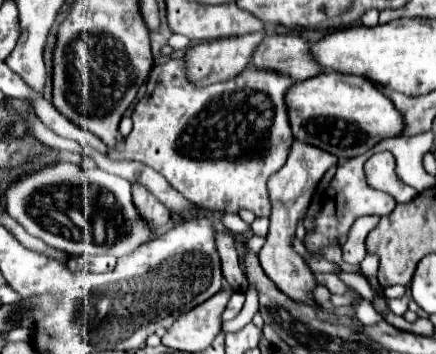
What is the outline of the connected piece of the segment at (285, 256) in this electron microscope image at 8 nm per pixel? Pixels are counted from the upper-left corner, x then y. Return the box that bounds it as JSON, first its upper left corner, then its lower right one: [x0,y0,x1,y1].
[258,141,360,325]

